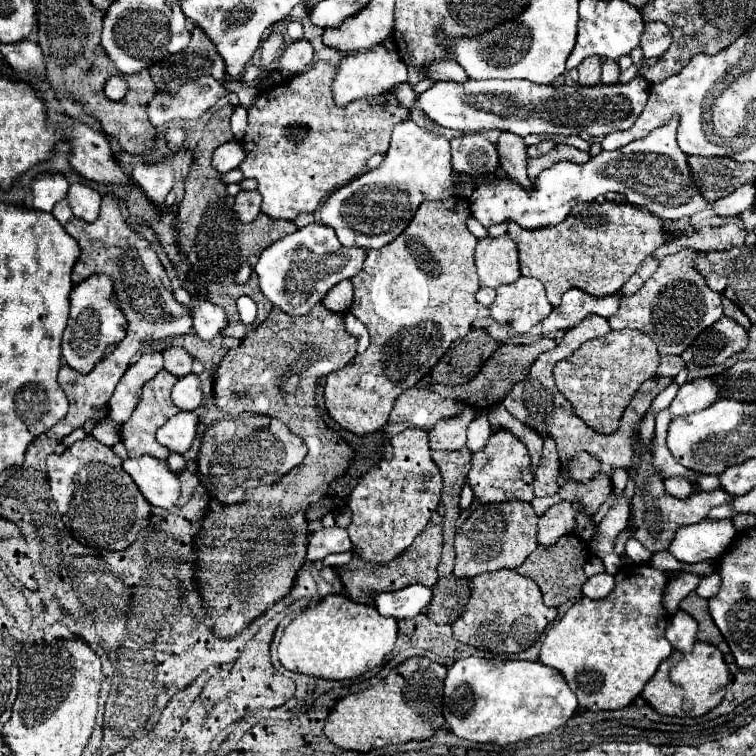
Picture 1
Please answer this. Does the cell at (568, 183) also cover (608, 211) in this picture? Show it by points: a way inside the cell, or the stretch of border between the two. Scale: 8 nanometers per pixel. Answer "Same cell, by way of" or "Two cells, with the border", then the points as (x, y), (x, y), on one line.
Two cells, with the border (508, 223), (517, 223), (530, 231), (548, 228), (549, 226), (558, 226), (567, 219), (567, 216), (573, 211), (574, 207), (582, 203), (595, 201)

